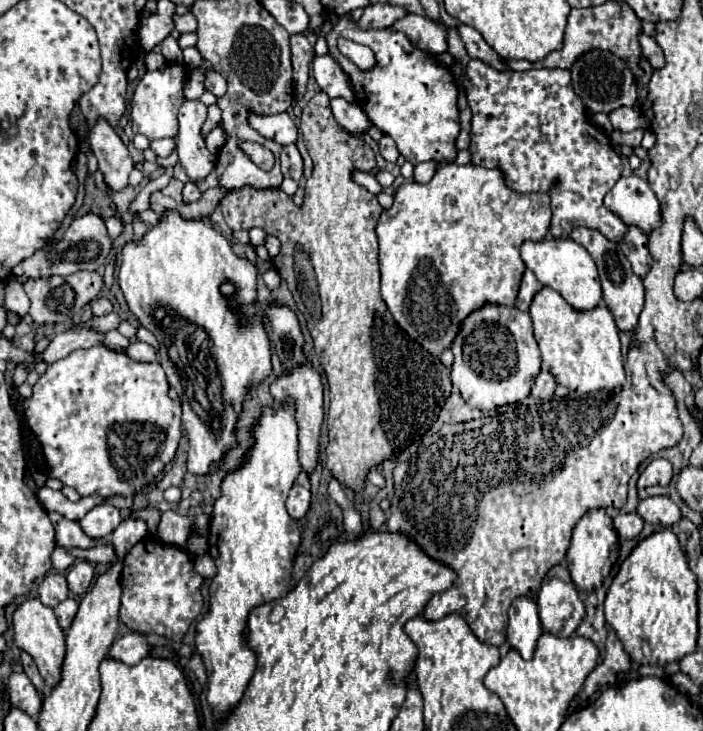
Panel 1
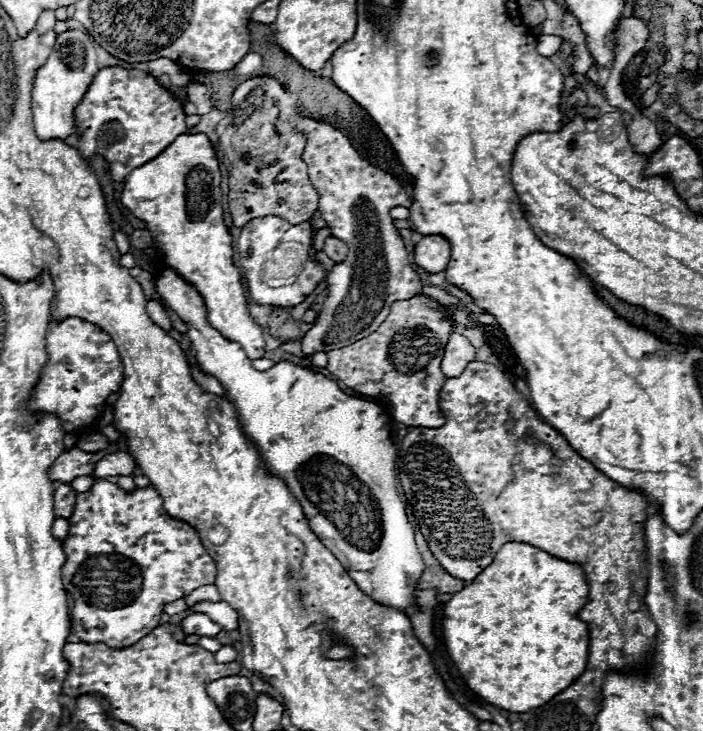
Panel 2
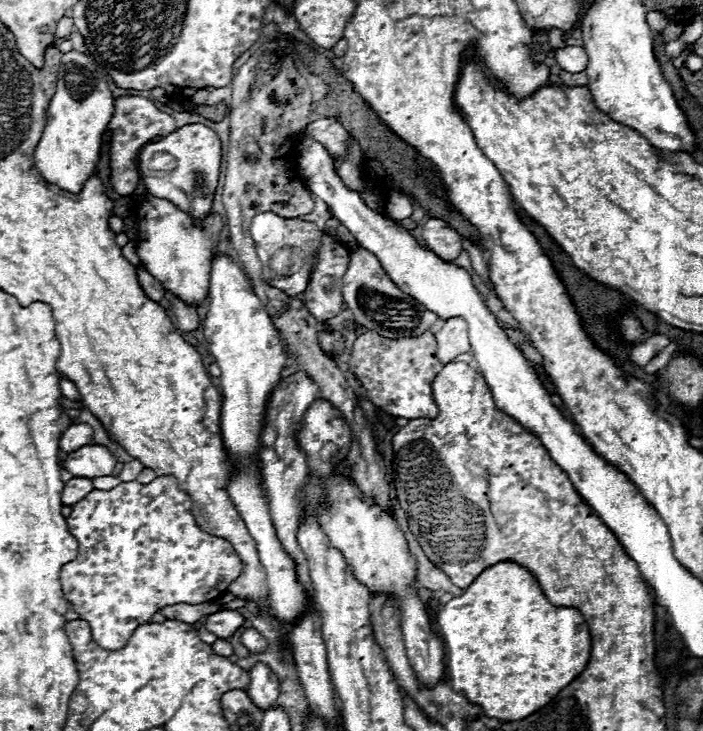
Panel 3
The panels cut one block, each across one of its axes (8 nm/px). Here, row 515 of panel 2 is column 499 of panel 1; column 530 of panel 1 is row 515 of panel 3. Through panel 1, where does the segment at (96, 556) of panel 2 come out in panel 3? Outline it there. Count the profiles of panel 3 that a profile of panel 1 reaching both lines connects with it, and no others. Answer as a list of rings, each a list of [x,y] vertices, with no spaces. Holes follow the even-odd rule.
[[[158,476],[156,480],[152,480],[150,484],[142,486],[138,482],[122,482],[118,484],[114,490],[92,490],[90,494],[86,494],[80,502],[76,502],[72,506],[72,514],[66,518],[66,524],[68,524],[68,530],[70,534],[78,540],[78,556],[68,562],[62,572],[60,572],[60,578],[62,578],[62,588],[64,588],[64,598],[72,604],[72,608],[80,614],[82,620],[86,620],[92,628],[92,638],[98,646],[106,648],[106,650],[116,650],[116,648],[122,648],[126,644],[126,640],[130,638],[130,634],[134,632],[136,626],[140,624],[146,624],[160,608],[164,606],[172,606],[172,604],[202,604],[202,602],[210,602],[210,600],[218,600],[222,598],[222,594],[226,592],[226,588],[240,576],[244,564],[240,560],[240,556],[236,554],[236,550],[232,548],[232,544],[224,538],[216,538],[216,536],[210,536],[206,532],[202,532],[194,518],[192,518],[192,500],[190,496],[180,490],[176,478],[172,476]]]

